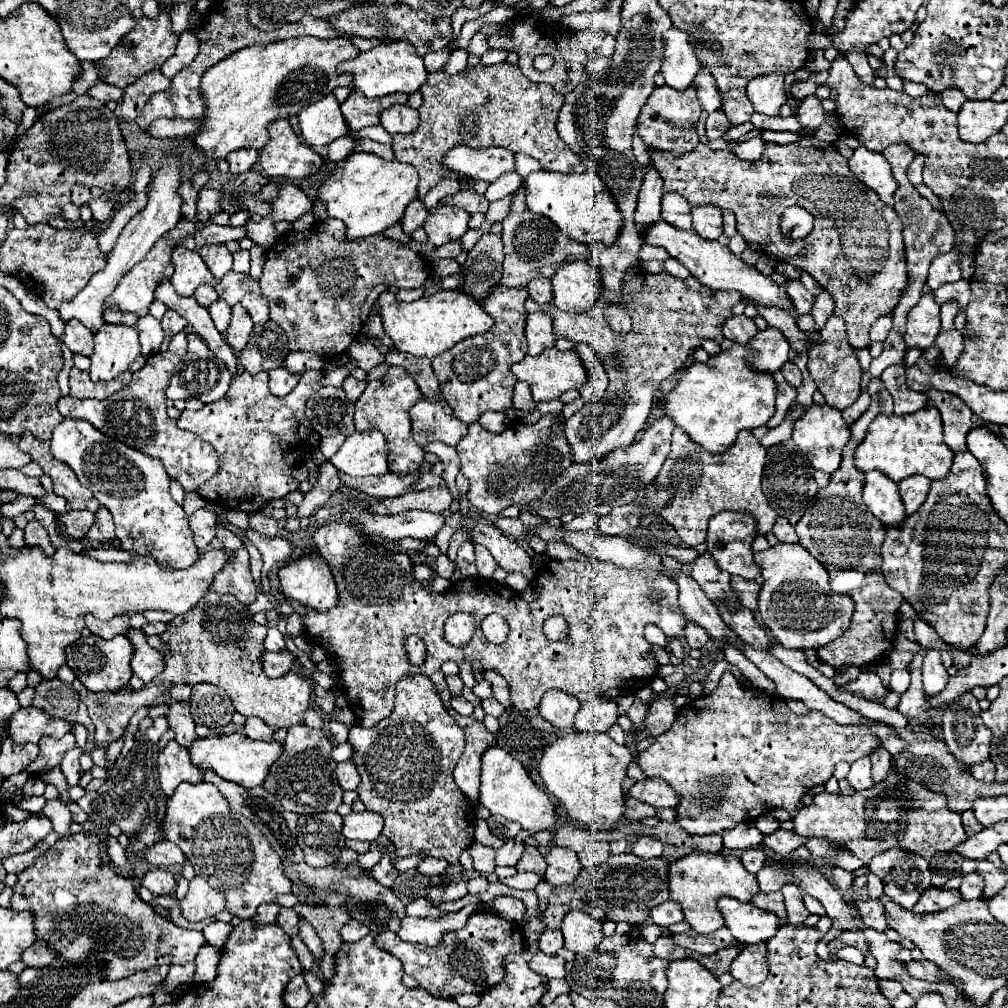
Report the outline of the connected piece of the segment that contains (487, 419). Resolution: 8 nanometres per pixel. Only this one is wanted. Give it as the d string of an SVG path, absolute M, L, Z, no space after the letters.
M486 412L478 422L490 432L504 432L504 428L506 428L504 412Z

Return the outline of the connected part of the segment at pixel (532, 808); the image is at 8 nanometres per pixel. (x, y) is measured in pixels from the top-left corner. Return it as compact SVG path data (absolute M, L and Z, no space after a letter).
M492 746L482 754L482 784L480 784L480 804L492 814L500 814L506 820L518 822L528 832L550 830L556 824L556 810L546 792L542 792L528 776L524 766L512 758L506 750Z

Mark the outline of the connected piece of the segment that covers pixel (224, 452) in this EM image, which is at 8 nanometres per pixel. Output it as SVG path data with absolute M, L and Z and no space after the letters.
M308 370L298 386L284 398L276 398L268 390L268 372L242 372L232 380L226 396L206 404L202 410L184 410L178 418L178 428L188 430L210 442L220 458L220 470L199 488L199 494L228 510L250 513L260 496L264 504L298 490L292 478L292 468L312 450L310 436L314 434L304 416L306 400L320 388L322 374Z

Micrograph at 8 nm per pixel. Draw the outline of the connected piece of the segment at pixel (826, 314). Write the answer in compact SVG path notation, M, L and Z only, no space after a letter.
M826 292L822 294L822 296L818 296L816 300L814 300L814 304L812 304L812 316L814 316L814 328L816 328L816 332L826 324L826 320L832 316L832 308L834 308L834 304L832 304L832 298L830 296L826 296Z

